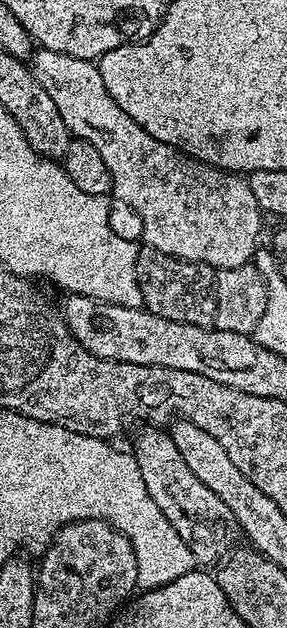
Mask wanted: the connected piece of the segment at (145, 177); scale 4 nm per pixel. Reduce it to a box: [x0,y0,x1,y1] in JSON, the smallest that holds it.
[29,48,265,270]

